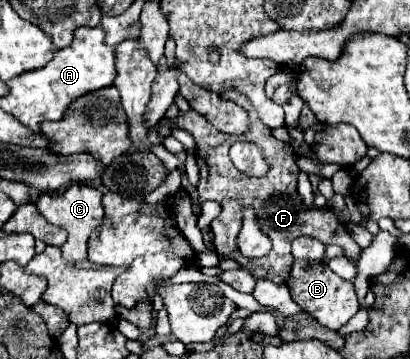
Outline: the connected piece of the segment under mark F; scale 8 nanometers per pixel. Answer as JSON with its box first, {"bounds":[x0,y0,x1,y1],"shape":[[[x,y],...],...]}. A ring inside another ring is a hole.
{"bounds":[178,90,360,284],"shape":[[[228,90],[222,94],[222,98],[228,98],[236,104],[240,104],[244,110],[250,112],[250,132],[242,134],[242,136],[232,136],[232,134],[222,134],[218,132],[204,116],[200,116],[198,112],[190,110],[190,112],[180,112],[178,116],[178,126],[186,132],[192,134],[194,142],[196,142],[196,164],[198,164],[198,170],[200,170],[200,180],[198,180],[198,198],[192,202],[192,210],[196,216],[202,214],[202,204],[208,202],[208,200],[214,200],[222,206],[222,212],[220,216],[216,216],[210,224],[212,232],[214,232],[214,248],[216,252],[234,262],[238,262],[242,268],[254,268],[254,266],[260,266],[266,270],[266,280],[274,282],[274,284],[284,284],[288,274],[290,274],[290,266],[292,266],[292,254],[290,254],[290,244],[294,238],[298,236],[314,236],[318,238],[320,242],[324,244],[338,244],[340,248],[344,248],[346,256],[356,262],[356,258],[360,256],[360,246],[350,238],[346,226],[336,218],[334,212],[326,210],[326,212],[320,212],[320,210],[308,210],[300,196],[298,196],[298,190],[296,190],[296,184],[298,184],[298,166],[296,166],[296,154],[294,150],[284,144],[284,142],[278,142],[272,134],[270,134],[270,128],[264,126],[254,110],[254,106],[248,102],[248,98],[238,92],[238,90]],[[236,140],[242,140],[242,142],[254,142],[260,146],[262,154],[266,156],[266,162],[270,166],[268,174],[262,176],[262,178],[252,178],[252,176],[246,176],[242,174],[230,160],[228,156],[228,150],[230,146],[236,142]],[[244,206],[252,206],[258,214],[258,222],[262,226],[262,230],[270,236],[272,240],[272,252],[266,256],[266,258],[258,258],[258,260],[250,260],[250,258],[244,258],[240,252],[236,252],[236,234],[240,232],[240,222],[242,222],[242,214],[240,210]]]}

